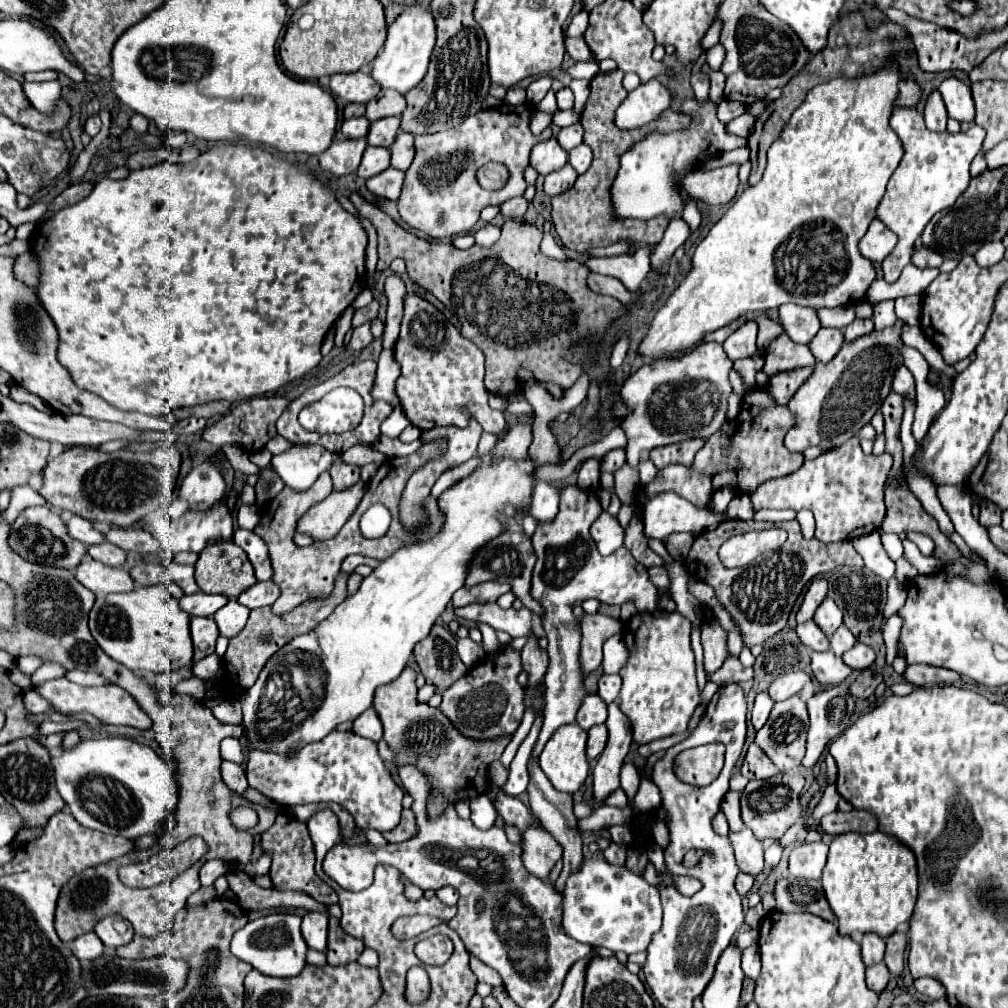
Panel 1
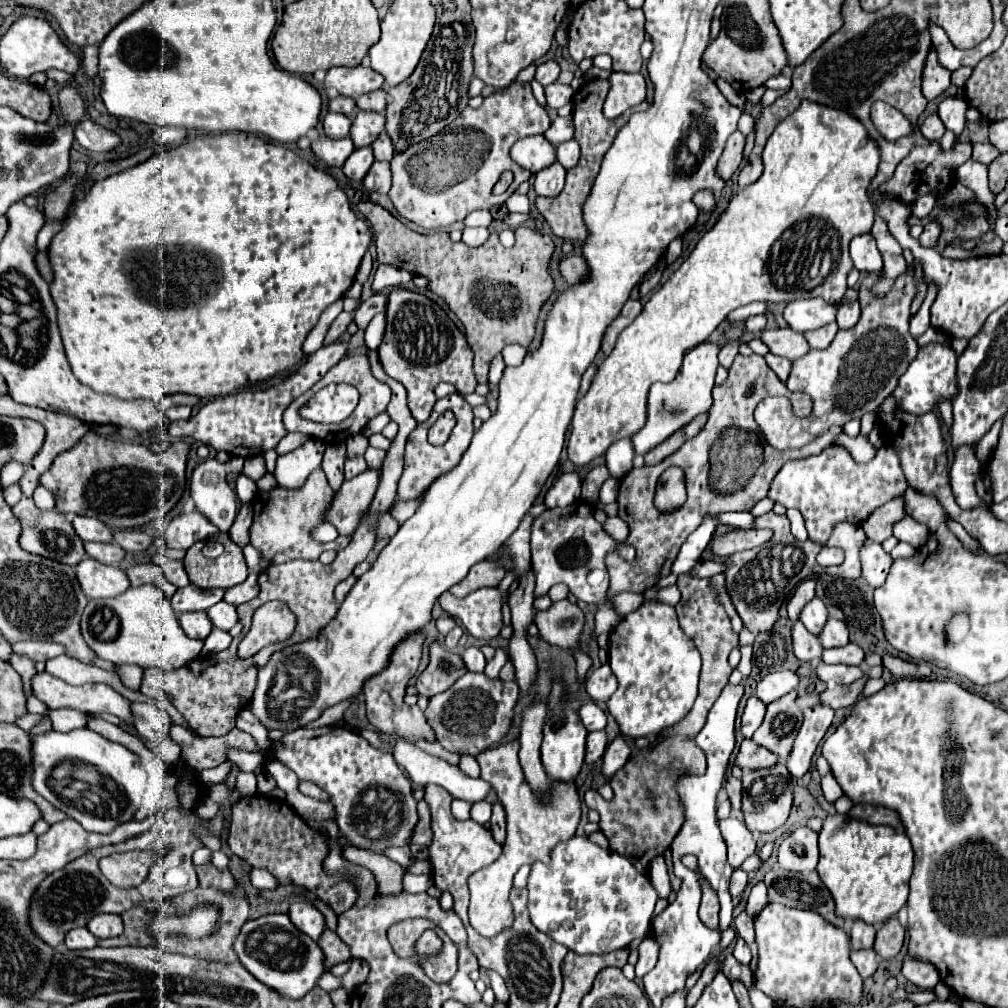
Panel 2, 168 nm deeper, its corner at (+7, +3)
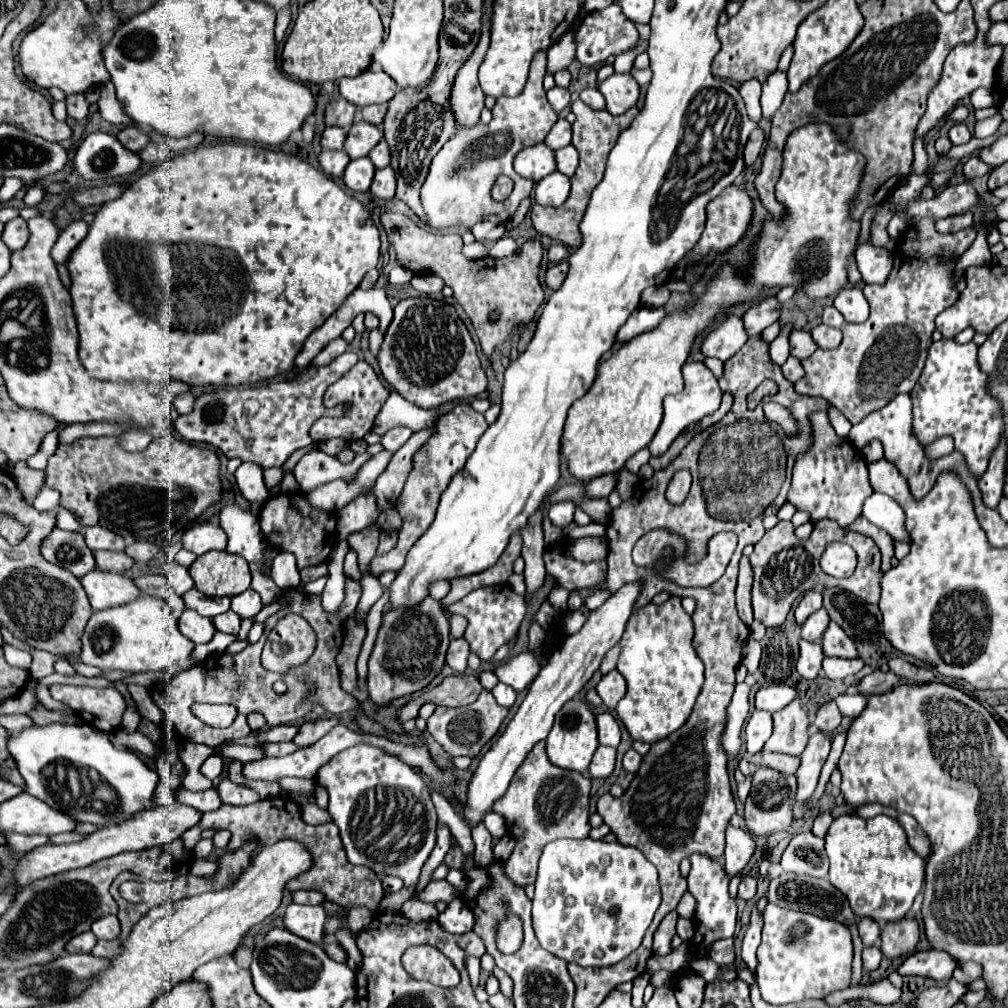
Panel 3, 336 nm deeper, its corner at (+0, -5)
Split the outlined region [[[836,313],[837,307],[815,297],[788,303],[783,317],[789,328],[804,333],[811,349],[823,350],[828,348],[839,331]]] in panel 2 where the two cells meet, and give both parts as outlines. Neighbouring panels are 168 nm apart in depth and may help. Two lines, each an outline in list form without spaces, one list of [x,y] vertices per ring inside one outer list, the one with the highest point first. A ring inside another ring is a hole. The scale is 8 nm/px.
[[[819,297],[794,300],[786,306],[783,317],[789,328],[803,332],[822,328],[835,321],[837,307]]]
[[[832,321],[830,324],[822,326],[822,328],[807,331],[804,333],[804,337],[811,349],[823,350],[828,348],[828,345],[832,343],[838,331],[837,322]]]

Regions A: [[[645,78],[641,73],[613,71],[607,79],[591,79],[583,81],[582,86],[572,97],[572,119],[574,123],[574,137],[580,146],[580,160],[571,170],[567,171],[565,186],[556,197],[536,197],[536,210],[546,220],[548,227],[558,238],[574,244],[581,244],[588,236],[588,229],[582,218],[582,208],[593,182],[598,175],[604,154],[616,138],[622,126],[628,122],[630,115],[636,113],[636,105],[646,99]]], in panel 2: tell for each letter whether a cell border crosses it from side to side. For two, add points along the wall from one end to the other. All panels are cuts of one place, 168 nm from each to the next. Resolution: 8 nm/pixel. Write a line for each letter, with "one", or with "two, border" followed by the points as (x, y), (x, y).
A: two, border (607, 78), (609, 88), (602, 104), (604, 115), (612, 118), (632, 107)

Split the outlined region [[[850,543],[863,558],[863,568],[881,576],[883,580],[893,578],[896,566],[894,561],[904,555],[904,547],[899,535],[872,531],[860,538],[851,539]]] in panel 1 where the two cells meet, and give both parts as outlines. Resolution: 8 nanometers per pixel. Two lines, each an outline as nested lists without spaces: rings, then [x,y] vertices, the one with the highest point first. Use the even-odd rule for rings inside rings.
[[[872,531],[867,535],[860,538],[851,539],[850,543],[853,544],[855,551],[863,558],[864,566],[877,576],[881,576],[883,580],[893,578],[895,573],[895,564],[885,548],[881,545],[880,532]]]
[[[885,533],[880,534],[880,538],[882,542],[881,545],[885,548],[887,556],[892,560],[897,561],[897,559],[904,555],[904,547],[899,535],[894,533]]]

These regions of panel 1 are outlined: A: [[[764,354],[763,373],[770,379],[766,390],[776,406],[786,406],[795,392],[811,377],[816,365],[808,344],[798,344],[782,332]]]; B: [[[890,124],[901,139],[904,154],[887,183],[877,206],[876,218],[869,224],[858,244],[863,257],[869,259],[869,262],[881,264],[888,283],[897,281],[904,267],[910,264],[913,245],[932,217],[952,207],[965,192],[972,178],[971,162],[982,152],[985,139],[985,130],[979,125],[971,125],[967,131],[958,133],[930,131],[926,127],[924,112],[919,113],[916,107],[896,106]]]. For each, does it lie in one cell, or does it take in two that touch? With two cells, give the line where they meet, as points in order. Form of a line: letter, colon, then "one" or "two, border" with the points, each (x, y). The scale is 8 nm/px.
A: two, border (813, 366), (808, 365), (793, 370), (786, 370), (775, 374), (770, 379)
B: two, border (875, 218), (878, 218), (897, 237), (894, 246), (880, 263)

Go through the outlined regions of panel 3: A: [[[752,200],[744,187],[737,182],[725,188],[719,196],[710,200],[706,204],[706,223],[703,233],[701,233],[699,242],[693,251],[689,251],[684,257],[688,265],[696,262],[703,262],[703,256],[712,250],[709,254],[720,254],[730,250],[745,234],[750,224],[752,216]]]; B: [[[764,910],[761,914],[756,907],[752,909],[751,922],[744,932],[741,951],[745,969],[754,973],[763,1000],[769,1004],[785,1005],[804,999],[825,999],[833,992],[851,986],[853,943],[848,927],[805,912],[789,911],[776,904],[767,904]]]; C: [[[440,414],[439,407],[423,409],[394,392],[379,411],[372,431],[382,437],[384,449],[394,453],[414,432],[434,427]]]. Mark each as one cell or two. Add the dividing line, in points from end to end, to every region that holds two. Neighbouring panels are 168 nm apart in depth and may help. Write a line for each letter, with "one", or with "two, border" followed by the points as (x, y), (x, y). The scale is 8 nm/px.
A: one
B: two, border (762, 914), (761, 939), (756, 951), (757, 965), (754, 973)
C: two, border (413, 433), (406, 426), (395, 426), (389, 429), (382, 437)

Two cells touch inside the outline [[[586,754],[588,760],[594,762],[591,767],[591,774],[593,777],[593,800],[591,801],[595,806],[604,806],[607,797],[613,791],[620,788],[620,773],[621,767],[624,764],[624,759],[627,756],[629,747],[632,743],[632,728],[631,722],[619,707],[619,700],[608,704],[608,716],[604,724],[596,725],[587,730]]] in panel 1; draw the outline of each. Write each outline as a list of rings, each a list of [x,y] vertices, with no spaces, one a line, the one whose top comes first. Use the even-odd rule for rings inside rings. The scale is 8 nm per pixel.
[[[619,700],[608,704],[608,716],[604,723],[608,729],[608,740],[601,756],[591,767],[593,777],[593,800],[595,806],[604,806],[607,797],[620,788],[621,767],[632,743],[631,722],[619,707]]]
[[[605,724],[591,727],[587,730],[586,754],[588,760],[594,762],[604,751],[608,740],[608,729]]]

